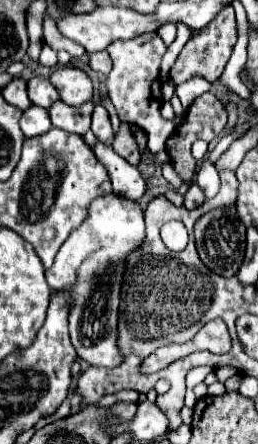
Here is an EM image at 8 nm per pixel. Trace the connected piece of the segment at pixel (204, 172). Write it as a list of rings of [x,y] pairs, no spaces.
[[[211,163],[201,165],[201,169],[197,173],[197,183],[199,183],[205,199],[213,199],[217,195],[217,191],[219,191],[219,183],[217,183],[215,177],[217,175],[213,173],[213,165]]]

